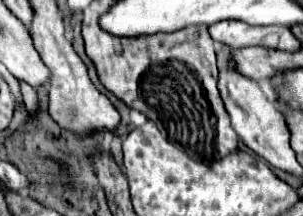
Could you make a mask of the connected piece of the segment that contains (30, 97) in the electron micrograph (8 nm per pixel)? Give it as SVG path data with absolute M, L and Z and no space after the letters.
M19 81L19 89L21 89L23 101L27 105L27 111L35 111L35 107L37 107L37 93L35 93L35 89L29 83L23 83L23 81Z

